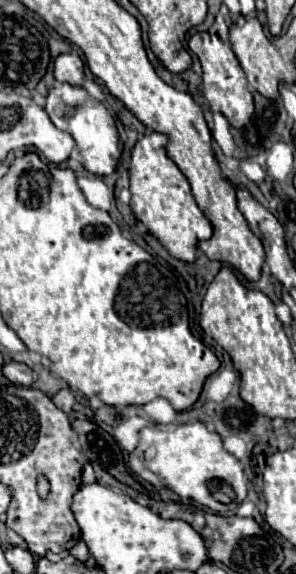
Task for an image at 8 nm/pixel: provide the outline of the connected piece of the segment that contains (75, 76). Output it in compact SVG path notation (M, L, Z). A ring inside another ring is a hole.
M59 54L53 62L53 76L57 82L69 82L73 86L83 84L83 60L77 54Z

